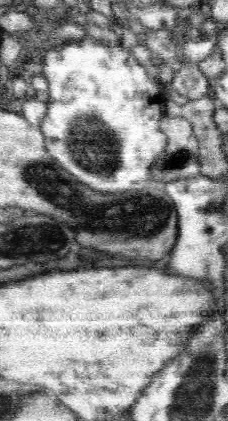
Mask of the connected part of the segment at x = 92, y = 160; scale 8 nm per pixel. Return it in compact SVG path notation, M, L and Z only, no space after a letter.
M86 37L83 40L77 42L70 42L69 44L63 44L57 47L49 47L44 54L43 61L43 74L48 81L49 100L47 104L47 115L45 119L40 123L42 134L44 135L44 142L47 151L53 156L53 159L65 169L67 173L70 173L77 181L95 189L95 191L101 191L101 193L125 193L125 191L131 191L131 189L143 189L147 185L153 183L153 176L151 176L151 165L160 159L161 153L165 151L167 145L167 135L159 128L163 117L165 117L166 108L169 106L169 102L165 99L164 84L160 81L157 82L149 76L147 69L140 65L133 54L131 49L123 49L122 45L105 45L105 43L99 43L95 39Z

